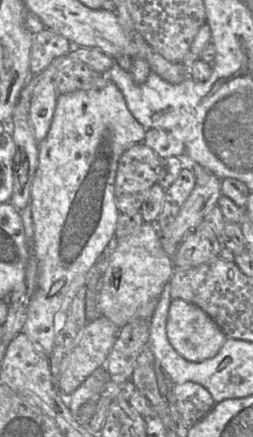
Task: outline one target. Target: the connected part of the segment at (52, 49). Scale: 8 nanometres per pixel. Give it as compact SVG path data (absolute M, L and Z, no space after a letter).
M49 29L36 34L30 53L31 75L42 72L54 59L66 55L74 46L67 38Z

